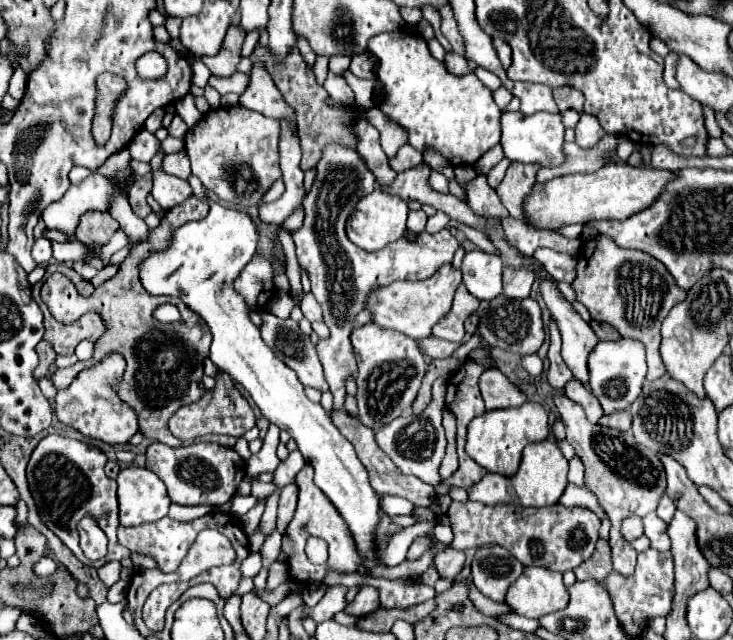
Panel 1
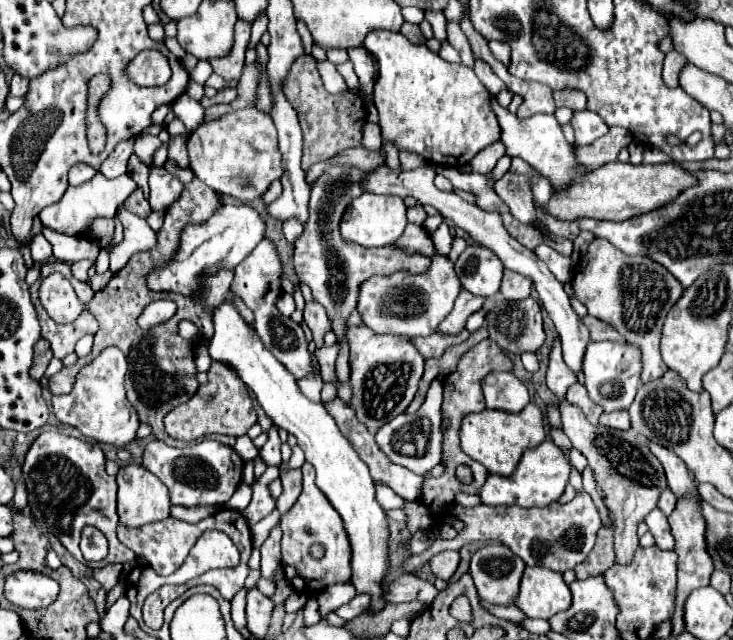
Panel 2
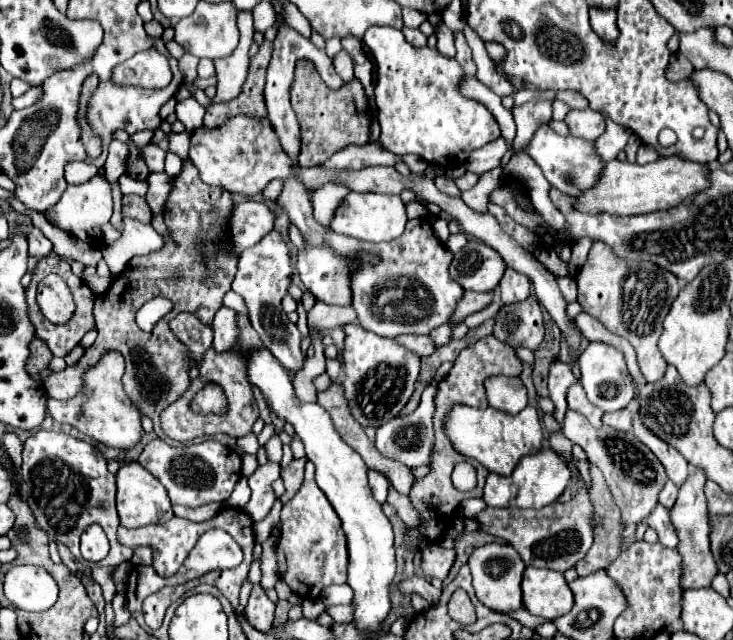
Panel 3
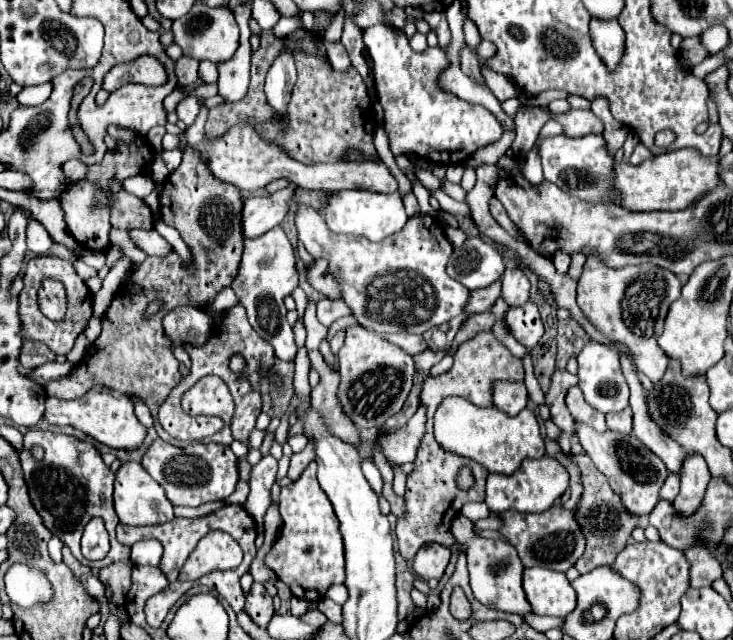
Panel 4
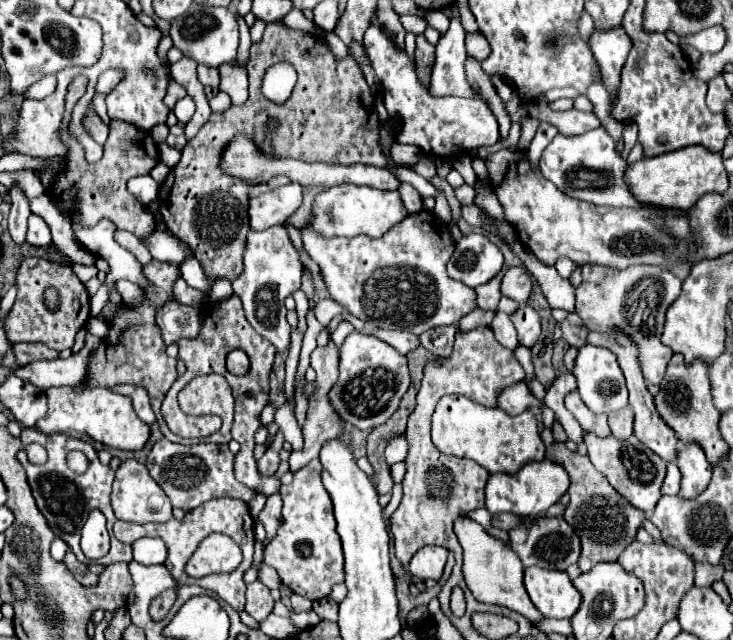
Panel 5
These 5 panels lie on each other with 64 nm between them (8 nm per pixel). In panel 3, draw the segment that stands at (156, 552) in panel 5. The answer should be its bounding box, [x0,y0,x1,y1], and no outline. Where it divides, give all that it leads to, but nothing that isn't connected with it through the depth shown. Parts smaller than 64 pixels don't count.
[132,546,154,564]

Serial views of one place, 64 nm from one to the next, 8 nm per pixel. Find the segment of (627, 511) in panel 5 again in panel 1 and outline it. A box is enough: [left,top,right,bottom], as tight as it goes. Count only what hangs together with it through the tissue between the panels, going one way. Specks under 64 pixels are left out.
[574,540,612,582]

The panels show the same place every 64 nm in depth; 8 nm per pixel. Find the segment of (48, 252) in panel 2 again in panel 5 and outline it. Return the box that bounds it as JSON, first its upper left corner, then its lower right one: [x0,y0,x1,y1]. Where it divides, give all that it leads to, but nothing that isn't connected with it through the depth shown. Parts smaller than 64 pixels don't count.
[26,214,52,246]

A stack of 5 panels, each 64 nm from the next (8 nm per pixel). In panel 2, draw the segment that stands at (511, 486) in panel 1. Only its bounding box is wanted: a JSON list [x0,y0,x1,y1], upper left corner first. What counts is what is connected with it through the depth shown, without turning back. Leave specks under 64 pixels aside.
[480,440,570,508]

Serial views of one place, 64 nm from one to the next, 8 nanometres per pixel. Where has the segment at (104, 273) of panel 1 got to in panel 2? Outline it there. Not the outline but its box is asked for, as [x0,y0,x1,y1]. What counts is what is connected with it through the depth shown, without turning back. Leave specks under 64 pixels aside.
[88,270,112,292]

